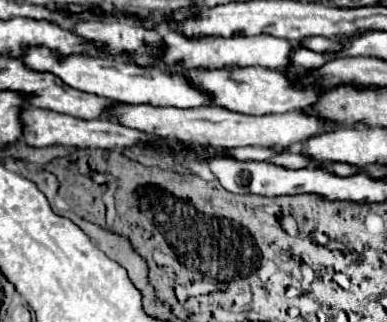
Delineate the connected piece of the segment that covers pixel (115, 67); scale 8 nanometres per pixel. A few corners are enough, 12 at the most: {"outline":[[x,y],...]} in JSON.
{"outline":[[27,49],[21,61],[73,89],[121,103],[199,107],[183,75],[119,57]]}

